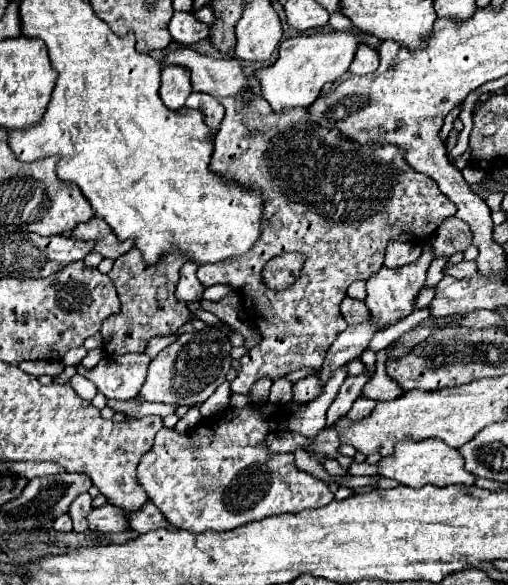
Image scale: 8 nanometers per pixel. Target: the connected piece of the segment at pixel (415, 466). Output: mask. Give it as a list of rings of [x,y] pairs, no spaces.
[[[434,438],[422,440],[422,442],[398,442],[398,446],[394,446],[394,454],[378,462],[378,474],[384,478],[392,478],[398,484],[404,484],[410,488],[420,488],[424,484],[434,484],[440,488],[450,486],[450,484],[470,486],[476,480],[472,474],[466,474],[462,466],[462,456],[458,454],[458,450]]]

